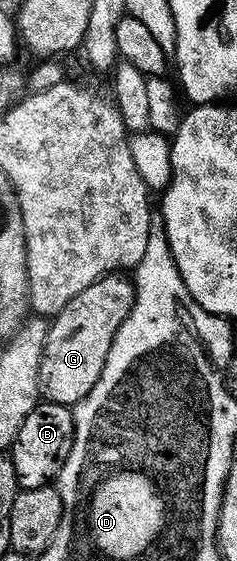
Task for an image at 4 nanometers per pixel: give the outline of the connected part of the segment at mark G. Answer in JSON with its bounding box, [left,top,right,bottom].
[37,272,133,406]

